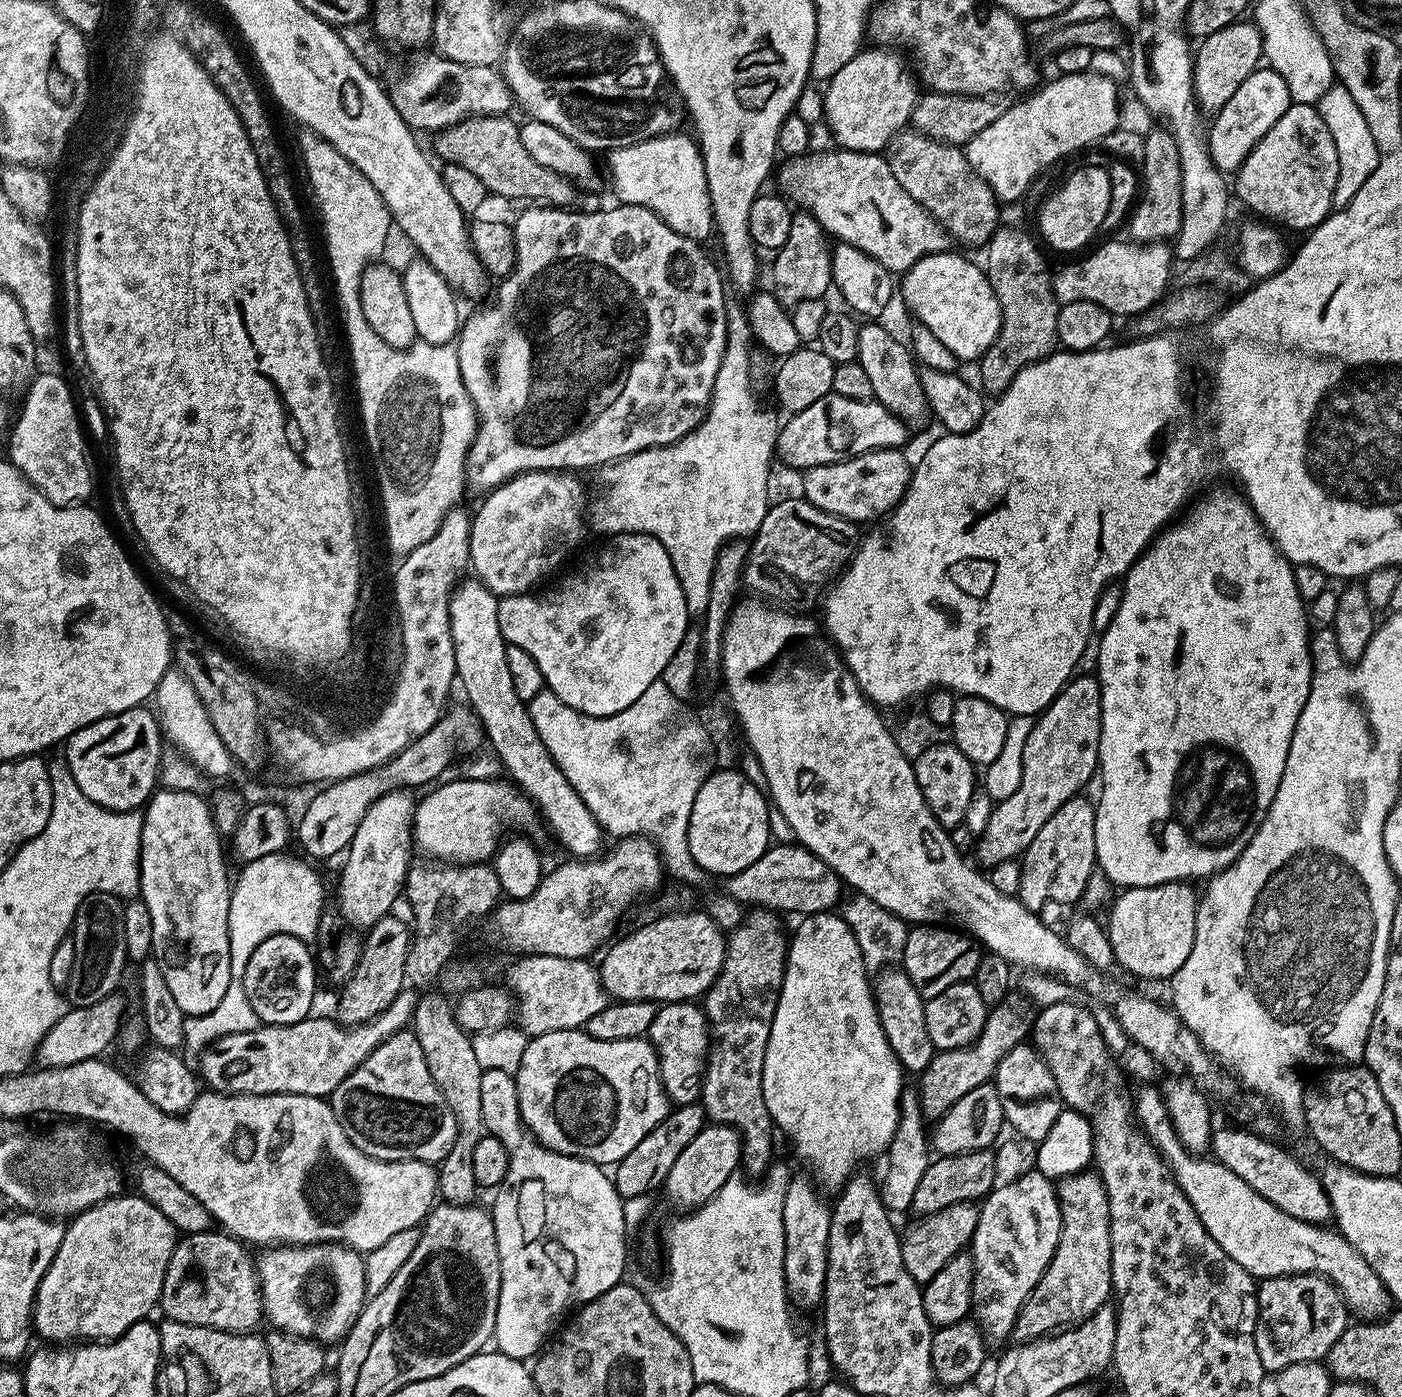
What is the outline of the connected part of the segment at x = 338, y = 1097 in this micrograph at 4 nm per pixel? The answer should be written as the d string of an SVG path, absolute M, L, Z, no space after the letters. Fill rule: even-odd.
M411 1030L395 1032L390 1038L383 1040L381 1044L333 1090L330 1103L334 1114L338 1118L338 1122L342 1122L342 1130L346 1130L346 1138L350 1138L350 1142L354 1142L354 1146L358 1146L358 1150L362 1150L362 1154L372 1156L375 1160L419 1160L422 1164L436 1166L446 1158L456 1141L456 1119L454 1118L454 1110L450 1110L450 1106L446 1106L446 1098L442 1098L442 1090L438 1090L438 1086L434 1086L434 1078L430 1078L430 1070L426 1066L426 1058L422 1055L422 1046L418 1046L418 1038L415 1032Z

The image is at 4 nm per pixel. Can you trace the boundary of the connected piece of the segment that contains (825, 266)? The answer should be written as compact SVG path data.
M807 210L797 211L790 222L790 234L785 244L771 257L770 290L777 302L784 308L791 308L807 298L823 299L832 286L832 251L822 225Z

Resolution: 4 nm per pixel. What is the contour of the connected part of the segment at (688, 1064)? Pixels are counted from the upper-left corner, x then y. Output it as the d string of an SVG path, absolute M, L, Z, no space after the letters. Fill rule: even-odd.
M679 1000L676 1004L661 1003L654 1014L654 1022L650 1022L647 1039L660 1063L660 1081L666 1090L669 1101L673 1105L694 1104L699 1101L700 1091L704 1085L704 1066L708 1063L710 1047L710 1025L703 1007L699 1003Z

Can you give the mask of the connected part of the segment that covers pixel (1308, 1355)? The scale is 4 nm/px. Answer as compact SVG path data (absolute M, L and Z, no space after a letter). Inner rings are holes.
M1303 1272L1300 1276L1275 1276L1263 1281L1258 1288L1258 1318L1256 1319L1256 1345L1258 1358L1262 1358L1265 1373L1275 1374L1294 1362L1323 1361L1334 1342L1350 1324L1348 1305L1340 1297L1340 1291L1327 1278L1319 1274Z

